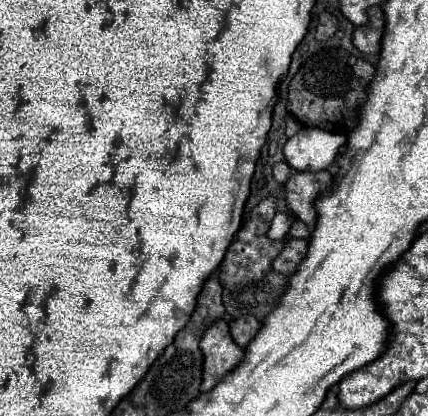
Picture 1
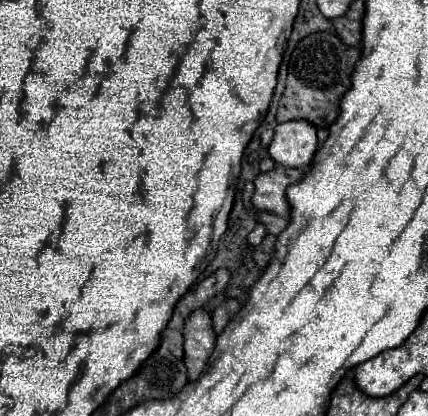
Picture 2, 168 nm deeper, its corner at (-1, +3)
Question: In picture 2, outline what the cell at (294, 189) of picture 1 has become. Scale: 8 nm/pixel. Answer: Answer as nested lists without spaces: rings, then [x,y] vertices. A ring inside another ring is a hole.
[[[276,166],[272,172],[258,174],[254,180],[256,192],[252,196],[252,204],[258,210],[272,212],[282,218],[290,218],[290,204],[286,198],[286,188],[294,182],[300,182],[304,178],[302,170],[290,170],[284,166]]]

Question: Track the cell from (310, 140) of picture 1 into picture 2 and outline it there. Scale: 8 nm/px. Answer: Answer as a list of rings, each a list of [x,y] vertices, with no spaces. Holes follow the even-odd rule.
[[[290,120],[276,126],[274,140],[268,148],[276,164],[284,168],[308,168],[318,150],[316,126],[306,120]]]

